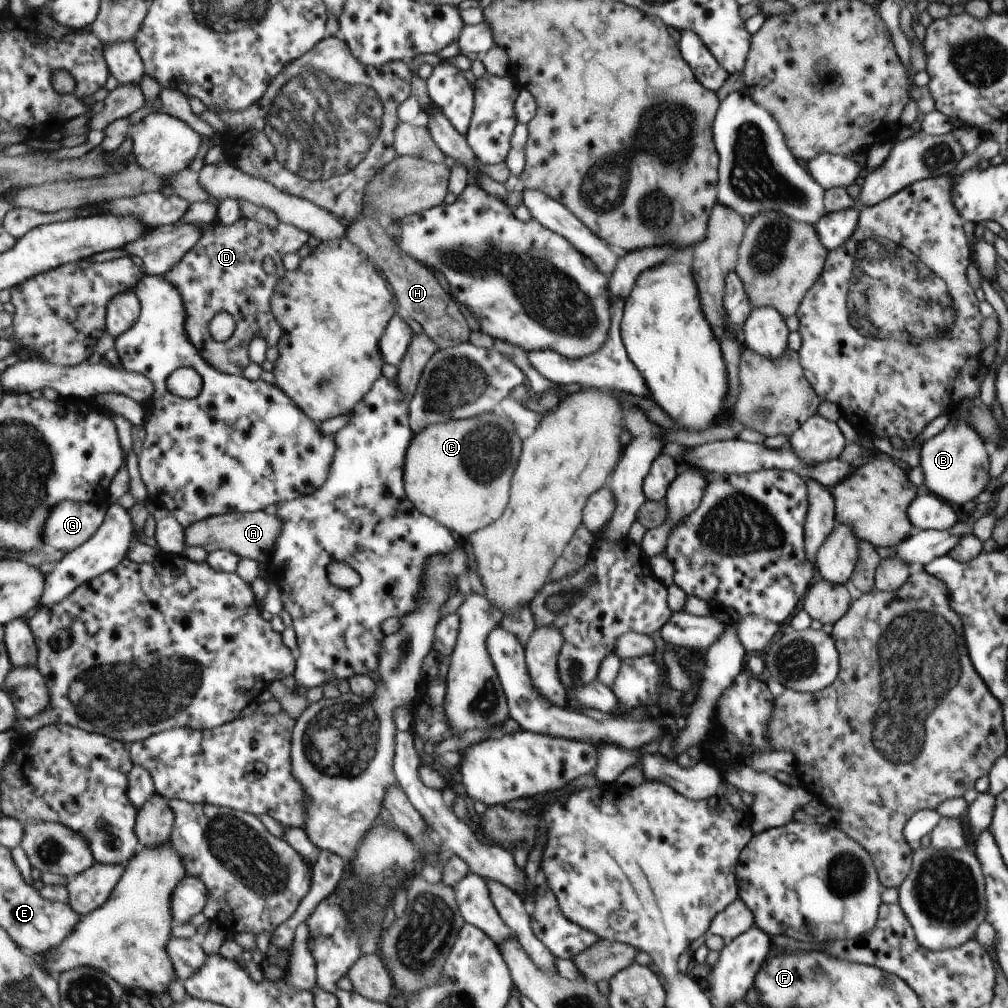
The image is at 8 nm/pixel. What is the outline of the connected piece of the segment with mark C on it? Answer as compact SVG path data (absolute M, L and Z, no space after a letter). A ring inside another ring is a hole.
M484 412L480 416L474 416L472 418L464 418L460 420L448 420L448 422L438 422L438 424L432 424L422 430L422 432L414 433L416 440L412 440L412 448L408 448L408 472L403 472L403 484L408 484L408 500L412 500L412 504L427 517L432 517L434 520L439 520L440 524L451 528L454 534L460 535L463 539L466 539L469 535L474 534L481 528L487 527L488 524L492 524L496 519L504 514L507 510L508 504L511 500L511 480L515 476L516 462L520 454L520 438L516 436L514 432L514 426L512 422L508 422L507 418L498 416L495 412Z

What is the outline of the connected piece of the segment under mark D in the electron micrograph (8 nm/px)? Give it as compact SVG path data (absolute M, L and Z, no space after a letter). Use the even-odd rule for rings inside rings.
M244 216L234 226L214 222L204 226L204 230L202 240L166 277L180 288L187 300L188 333L191 334L192 344L199 348L208 364L219 368L220 372L242 376L253 363L252 342L258 336L264 336L270 348L280 346L284 329L276 318L273 298L280 280L287 273L284 258L292 252L300 252L312 234L294 224L280 223L278 228L273 229ZM266 256L275 260L276 270L272 274L264 270ZM220 312L230 312L237 320L237 329L231 340L216 340L210 330L212 320Z

